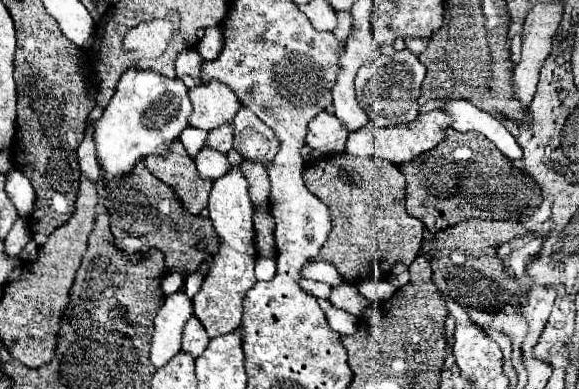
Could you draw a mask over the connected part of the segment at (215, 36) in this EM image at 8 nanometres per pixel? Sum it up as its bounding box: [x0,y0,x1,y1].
[196,26,224,60]

